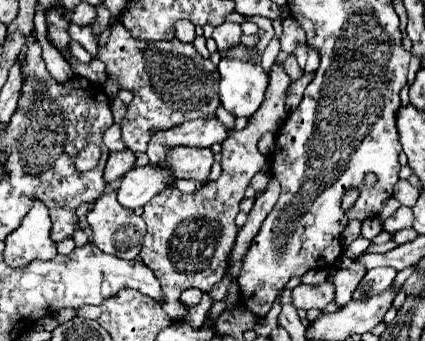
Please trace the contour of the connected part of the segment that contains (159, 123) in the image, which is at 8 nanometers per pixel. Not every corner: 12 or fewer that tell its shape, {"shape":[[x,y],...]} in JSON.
{"shape":[[116,24],[96,58],[134,94],[122,140],[212,118],[218,68],[192,44]]}

